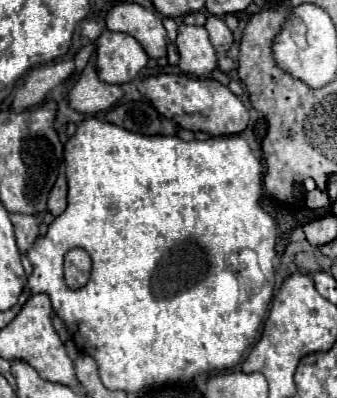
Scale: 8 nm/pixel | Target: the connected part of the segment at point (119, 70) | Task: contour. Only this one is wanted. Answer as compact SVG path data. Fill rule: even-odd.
M105 30L97 40L97 74L107 84L125 84L147 66L147 52L131 36Z

